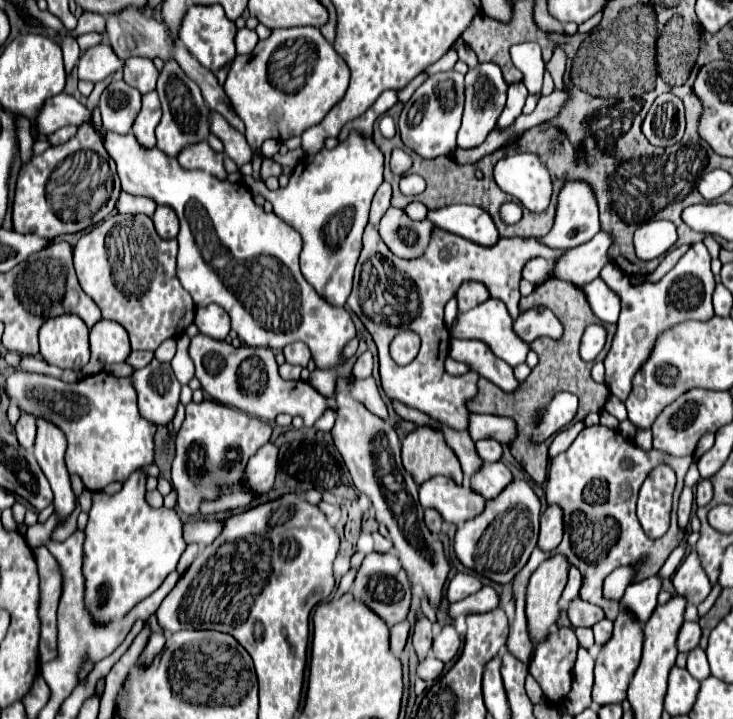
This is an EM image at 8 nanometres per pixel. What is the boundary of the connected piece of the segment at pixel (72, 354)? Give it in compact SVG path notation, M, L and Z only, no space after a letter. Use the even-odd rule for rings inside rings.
M76 315L50 319L40 329L40 355L48 365L80 371L88 359L88 327Z

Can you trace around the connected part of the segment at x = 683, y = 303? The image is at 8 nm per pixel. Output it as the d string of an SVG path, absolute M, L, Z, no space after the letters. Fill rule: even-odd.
M704 243L690 245L690 249L674 265L674 269L668 271L658 283L632 285L628 283L628 275L624 275L614 263L604 265L604 269L600 271L600 279L604 279L604 283L612 291L616 291L622 299L618 331L614 335L612 349L608 351L604 359L604 365L606 365L604 383L608 385L608 389L612 385L612 395L616 395L620 401L626 401L632 389L632 377L648 359L660 331L676 323L682 323L686 319L708 321L714 315L714 309L712 309L714 275L710 271L710 255Z

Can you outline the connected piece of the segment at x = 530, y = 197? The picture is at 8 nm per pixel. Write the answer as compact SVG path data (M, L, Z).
M536 155L500 159L494 167L494 181L504 193L518 197L530 211L544 211L550 203L552 179Z

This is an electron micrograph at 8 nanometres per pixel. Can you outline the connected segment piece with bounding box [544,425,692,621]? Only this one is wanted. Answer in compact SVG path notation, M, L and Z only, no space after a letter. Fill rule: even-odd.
M604 425L584 427L574 439L568 451L560 453L550 461L546 477L546 501L548 505L560 505L562 513L568 515L566 531L570 535L570 545L578 557L578 569L582 573L580 597L584 601L604 609L606 619L614 621L620 611L618 601L608 600L602 595L604 579L618 567L634 567L636 581L652 577L660 571L672 549L676 549L686 531L678 527L678 499L684 487L686 471L692 457L666 457L658 451L642 451L634 441L628 441L620 431L606 429ZM668 463L674 469L677 484L673 493L670 529L660 539L650 539L644 535L638 517L636 504L642 481L658 466Z

